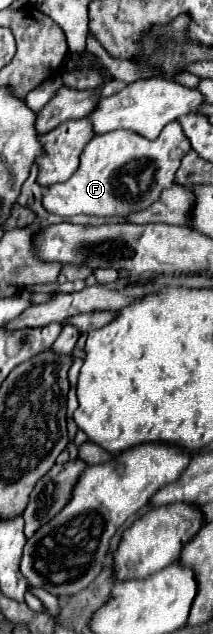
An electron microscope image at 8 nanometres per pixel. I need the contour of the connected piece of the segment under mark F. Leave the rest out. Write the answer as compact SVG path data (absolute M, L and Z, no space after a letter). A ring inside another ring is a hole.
M170 122L156 140L148 140L132 130L116 130L94 136L80 156L80 168L70 180L54 184L44 194L44 208L52 214L70 218L76 214L124 218L132 210L148 208L162 190L176 184L180 160L190 150L190 142L180 122Z

